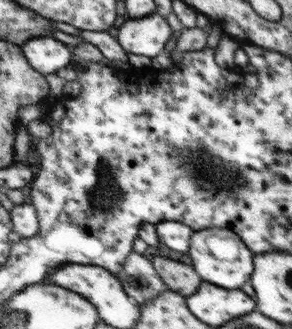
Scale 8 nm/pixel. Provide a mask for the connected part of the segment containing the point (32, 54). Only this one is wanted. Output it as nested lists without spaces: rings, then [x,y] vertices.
[[[53,37],[32,38],[21,49],[26,61],[44,76],[71,64],[71,48]]]

